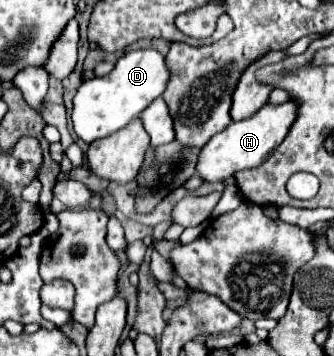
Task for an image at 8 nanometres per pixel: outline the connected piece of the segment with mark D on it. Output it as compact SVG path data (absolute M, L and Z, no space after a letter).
M139 49L129 51L119 57L115 69L105 77L93 77L83 81L73 97L73 131L85 143L93 143L97 139L109 137L115 131L129 125L133 119L141 115L141 111L153 103L161 93L163 85L167 85L167 65L165 57L155 49Z

